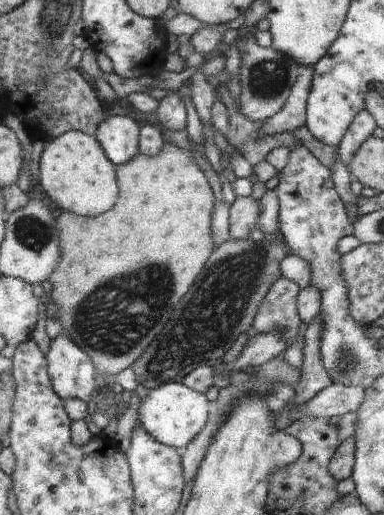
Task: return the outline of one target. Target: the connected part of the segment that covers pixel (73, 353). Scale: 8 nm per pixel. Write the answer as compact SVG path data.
M67 334L57 337L51 341L48 353L50 376L53 378L53 387L57 393L65 400L82 399L88 404L93 405L93 395L97 395L97 366L93 358L83 347L77 345Z

